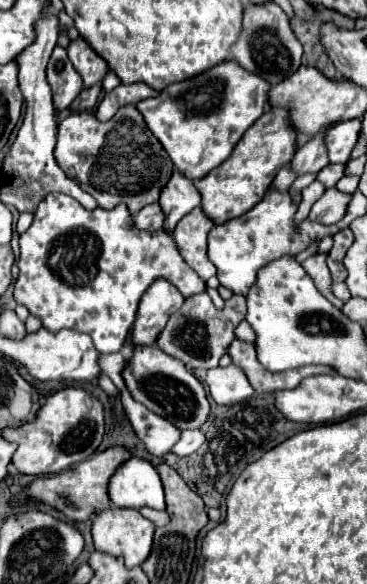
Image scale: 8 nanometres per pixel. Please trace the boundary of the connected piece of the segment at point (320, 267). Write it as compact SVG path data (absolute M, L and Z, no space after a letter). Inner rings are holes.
M316 254L308 260L304 260L302 266L312 276L316 288L324 294L324 298L328 298L336 308L342 308L344 302L332 294L332 276L330 276L330 270L326 266L326 258L328 258L328 254Z

